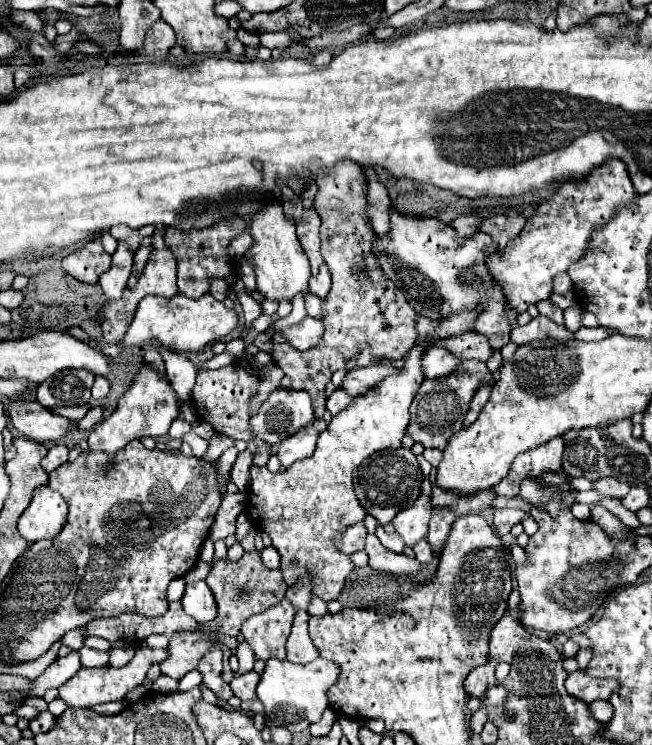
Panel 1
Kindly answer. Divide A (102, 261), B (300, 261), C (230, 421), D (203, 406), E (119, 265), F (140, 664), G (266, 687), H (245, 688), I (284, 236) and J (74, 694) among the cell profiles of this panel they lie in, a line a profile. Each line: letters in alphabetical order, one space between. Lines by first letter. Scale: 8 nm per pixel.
A
B I
C D
E
F J
G
H

